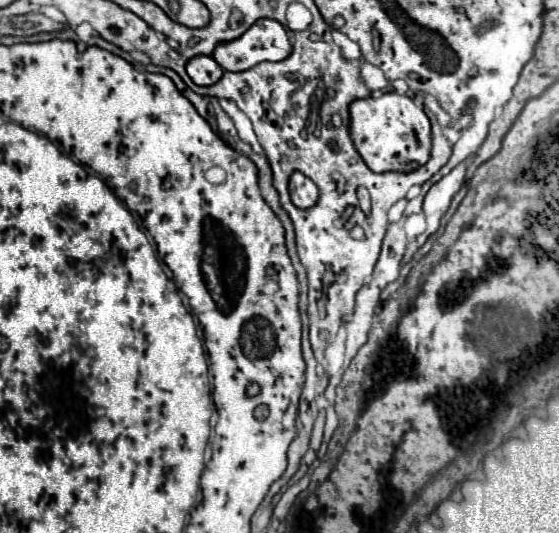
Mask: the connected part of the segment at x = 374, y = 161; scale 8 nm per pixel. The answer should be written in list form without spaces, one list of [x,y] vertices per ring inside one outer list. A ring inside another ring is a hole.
[[[388,92],[378,98],[368,96],[352,102],[348,128],[354,146],[364,152],[364,162],[372,172],[410,172],[426,164],[430,158],[430,120],[426,118],[422,106],[408,96]]]

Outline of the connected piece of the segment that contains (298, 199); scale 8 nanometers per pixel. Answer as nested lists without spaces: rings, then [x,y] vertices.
[[[294,172],[290,178],[290,196],[298,208],[310,208],[318,200],[318,188],[310,178],[300,172]]]

